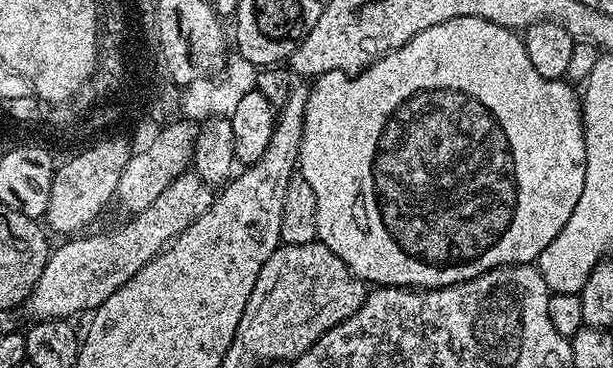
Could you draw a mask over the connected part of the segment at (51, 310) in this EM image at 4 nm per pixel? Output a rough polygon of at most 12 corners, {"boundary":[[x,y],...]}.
{"boundary":[[182,172],[114,232],[49,253],[27,309],[73,318],[107,302],[213,205]]}

